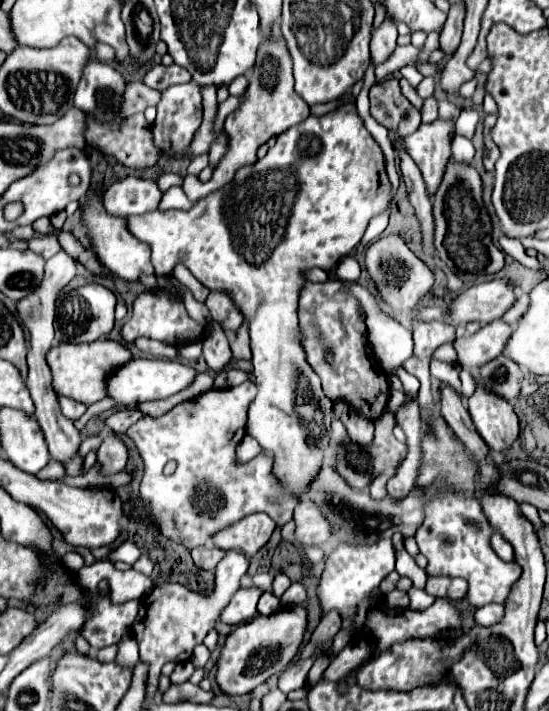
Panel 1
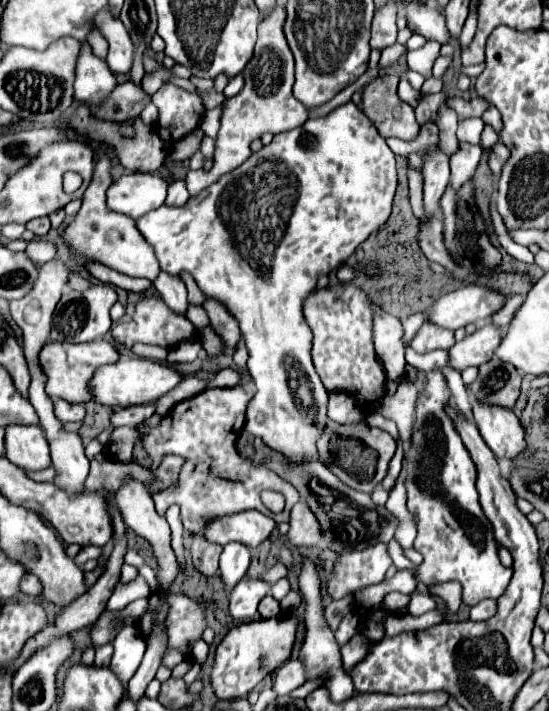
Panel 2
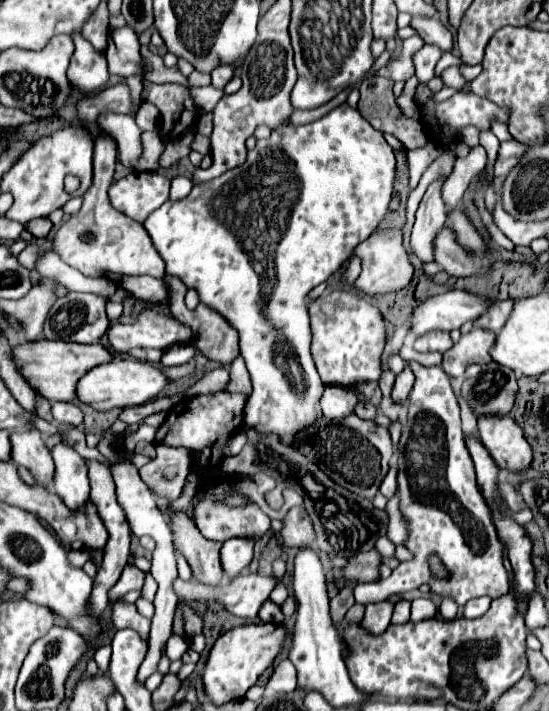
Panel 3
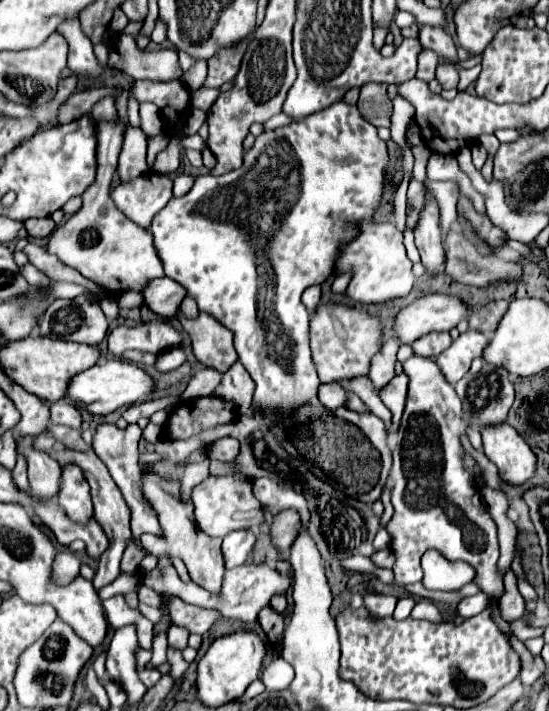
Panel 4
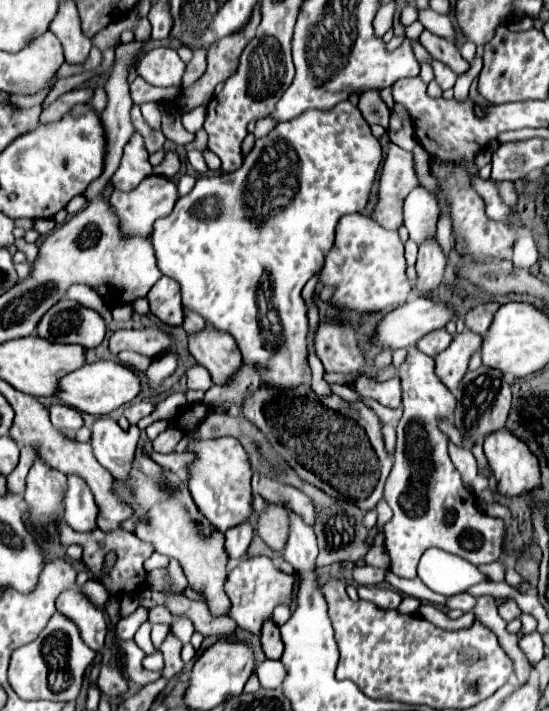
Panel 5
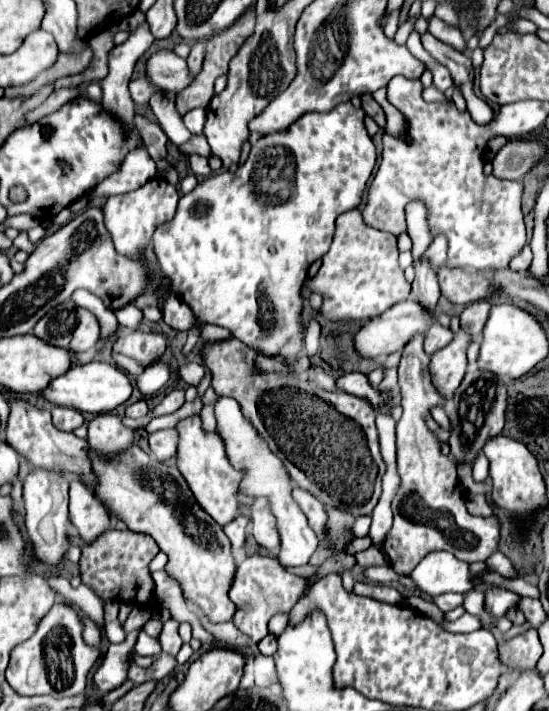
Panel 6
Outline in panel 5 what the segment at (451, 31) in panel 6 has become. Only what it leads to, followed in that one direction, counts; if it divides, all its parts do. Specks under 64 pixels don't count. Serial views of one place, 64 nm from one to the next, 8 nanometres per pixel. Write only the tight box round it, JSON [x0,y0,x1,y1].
[418,8,454,40]

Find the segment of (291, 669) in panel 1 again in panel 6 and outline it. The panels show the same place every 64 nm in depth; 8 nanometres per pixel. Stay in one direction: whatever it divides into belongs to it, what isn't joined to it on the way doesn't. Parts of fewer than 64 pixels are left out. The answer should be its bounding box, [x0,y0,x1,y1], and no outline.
[254,656,278,686]

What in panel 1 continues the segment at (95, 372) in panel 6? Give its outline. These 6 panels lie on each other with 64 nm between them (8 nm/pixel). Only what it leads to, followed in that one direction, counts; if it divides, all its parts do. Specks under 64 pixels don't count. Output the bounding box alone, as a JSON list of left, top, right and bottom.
[106,358,198,408]

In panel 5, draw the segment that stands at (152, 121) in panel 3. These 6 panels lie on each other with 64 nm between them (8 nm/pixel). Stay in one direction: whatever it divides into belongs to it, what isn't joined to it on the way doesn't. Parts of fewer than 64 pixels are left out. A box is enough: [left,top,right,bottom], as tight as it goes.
[140,102,162,130]

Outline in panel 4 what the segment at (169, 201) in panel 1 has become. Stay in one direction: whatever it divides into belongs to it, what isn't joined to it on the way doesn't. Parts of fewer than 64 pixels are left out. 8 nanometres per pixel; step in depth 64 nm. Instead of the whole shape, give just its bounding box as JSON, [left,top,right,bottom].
[174,174,194,196]

